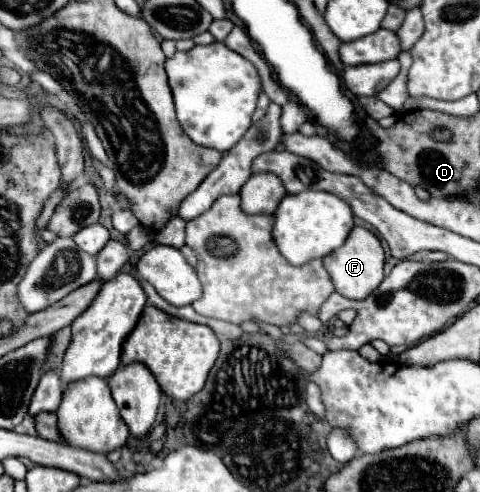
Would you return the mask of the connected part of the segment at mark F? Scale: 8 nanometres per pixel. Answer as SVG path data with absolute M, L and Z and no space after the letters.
M353 227L345 245L341 245L333 253L329 253L329 257L323 257L323 265L331 277L337 293L341 293L349 299L365 299L383 281L385 253L383 253L381 241L369 229Z

